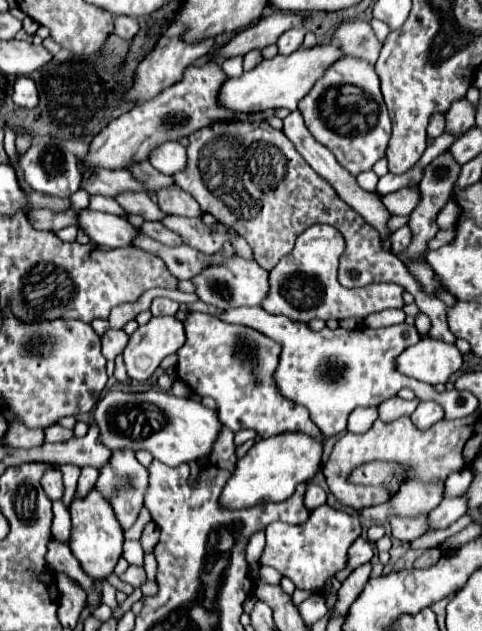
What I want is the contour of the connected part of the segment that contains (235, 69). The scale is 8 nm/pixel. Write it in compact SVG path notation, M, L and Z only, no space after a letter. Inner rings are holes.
M233 57L233 59L227 59L221 69L225 71L227 77L237 77L237 75L243 75L243 57Z

